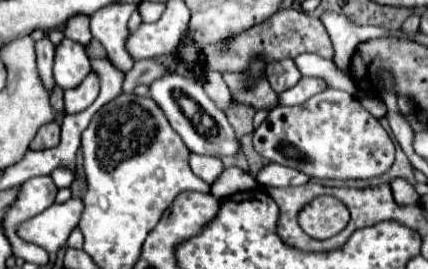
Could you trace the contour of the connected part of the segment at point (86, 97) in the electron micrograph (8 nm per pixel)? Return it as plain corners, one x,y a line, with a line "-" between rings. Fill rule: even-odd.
92,69
78,87
64,91
64,109
66,109
66,113
84,111
98,97
98,89
100,89
98,73

